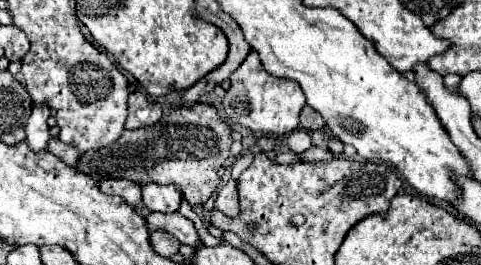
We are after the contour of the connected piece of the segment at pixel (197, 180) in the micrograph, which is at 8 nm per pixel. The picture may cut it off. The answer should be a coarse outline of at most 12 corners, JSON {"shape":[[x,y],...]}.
{"shape":[[174,106],[84,152],[94,180],[176,184],[192,206],[220,182],[232,130],[214,106]]}

